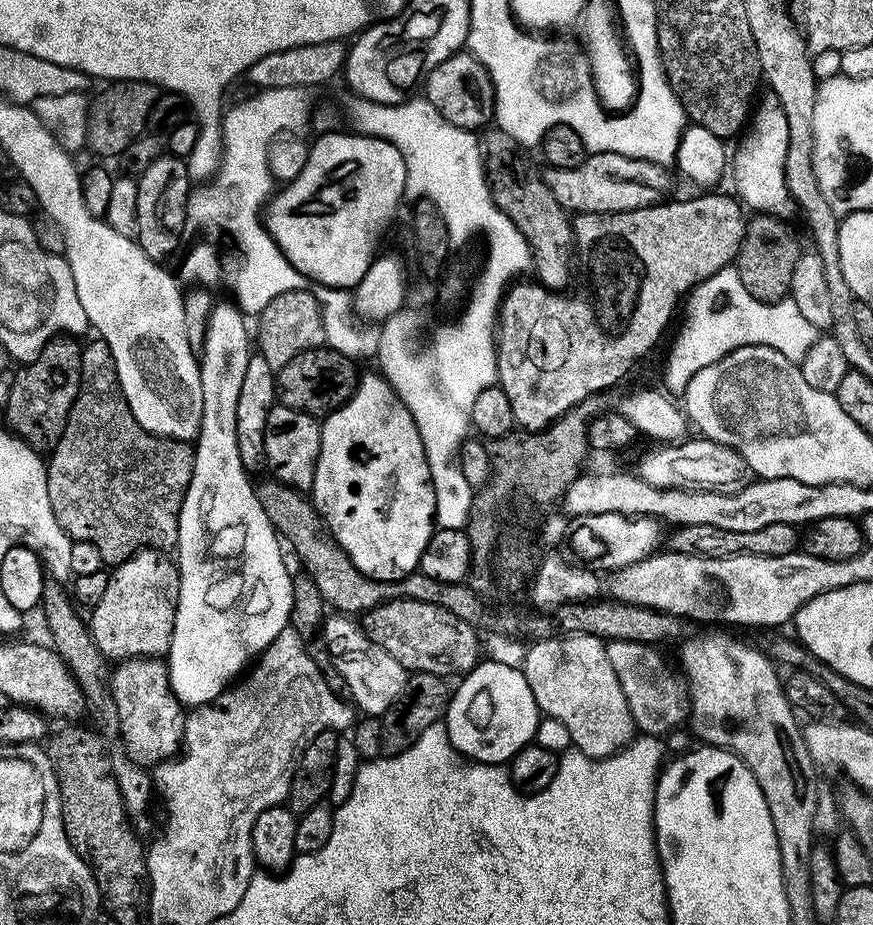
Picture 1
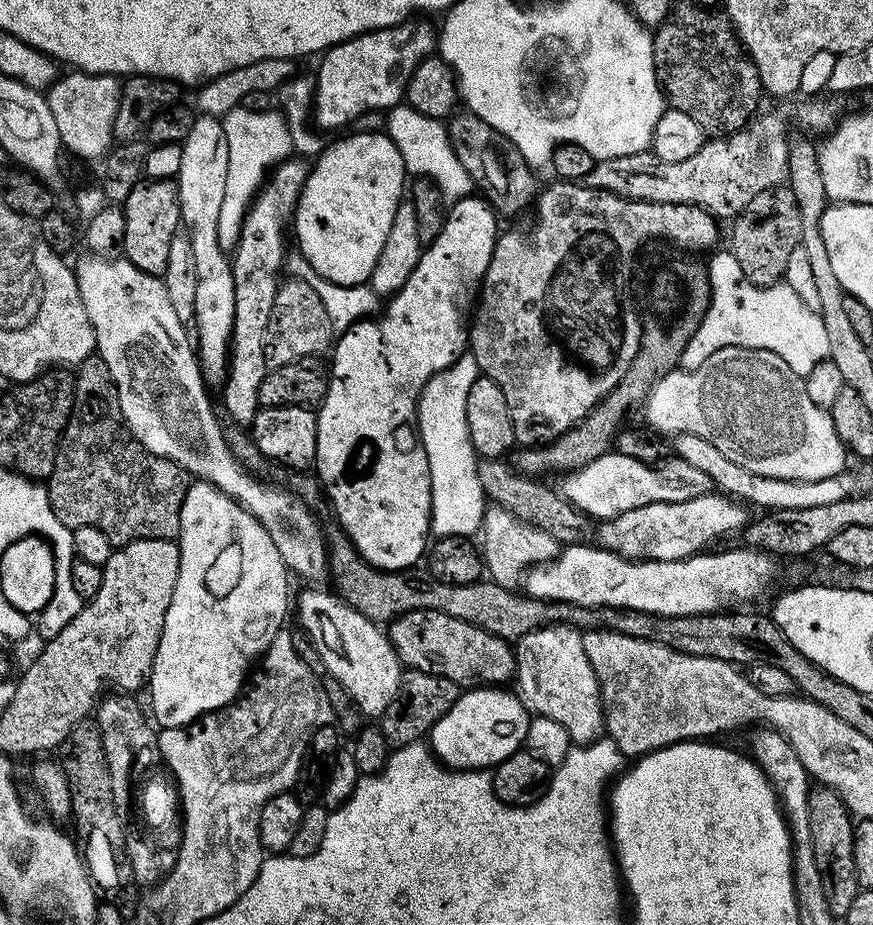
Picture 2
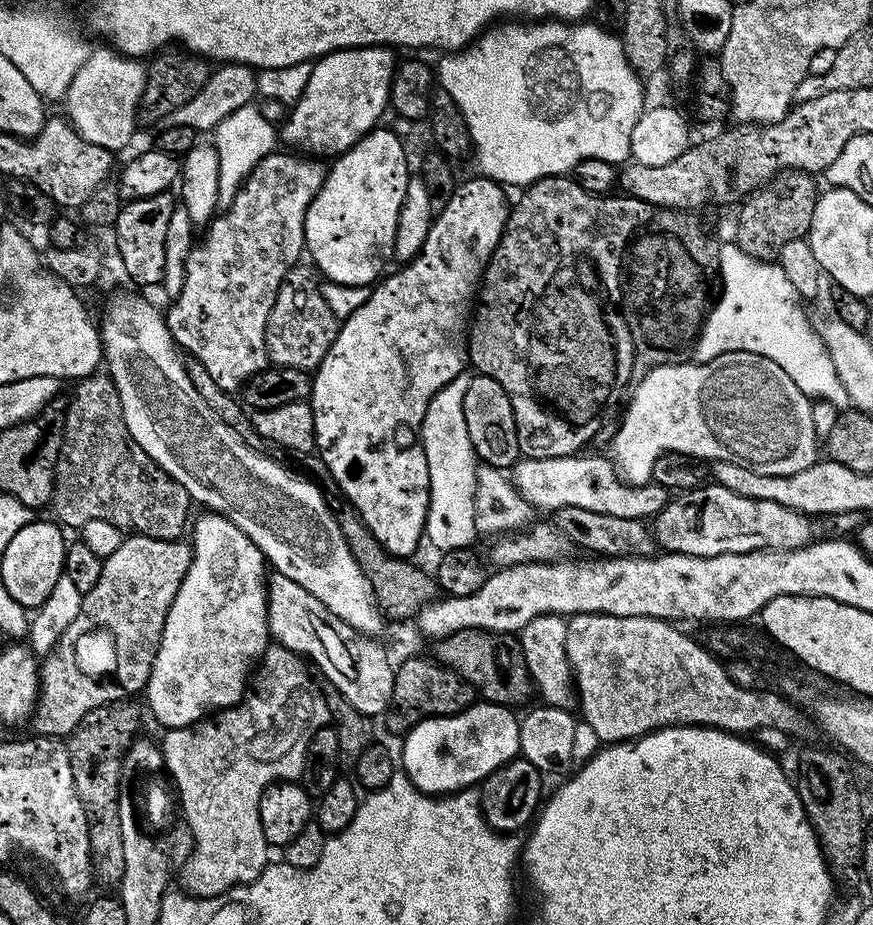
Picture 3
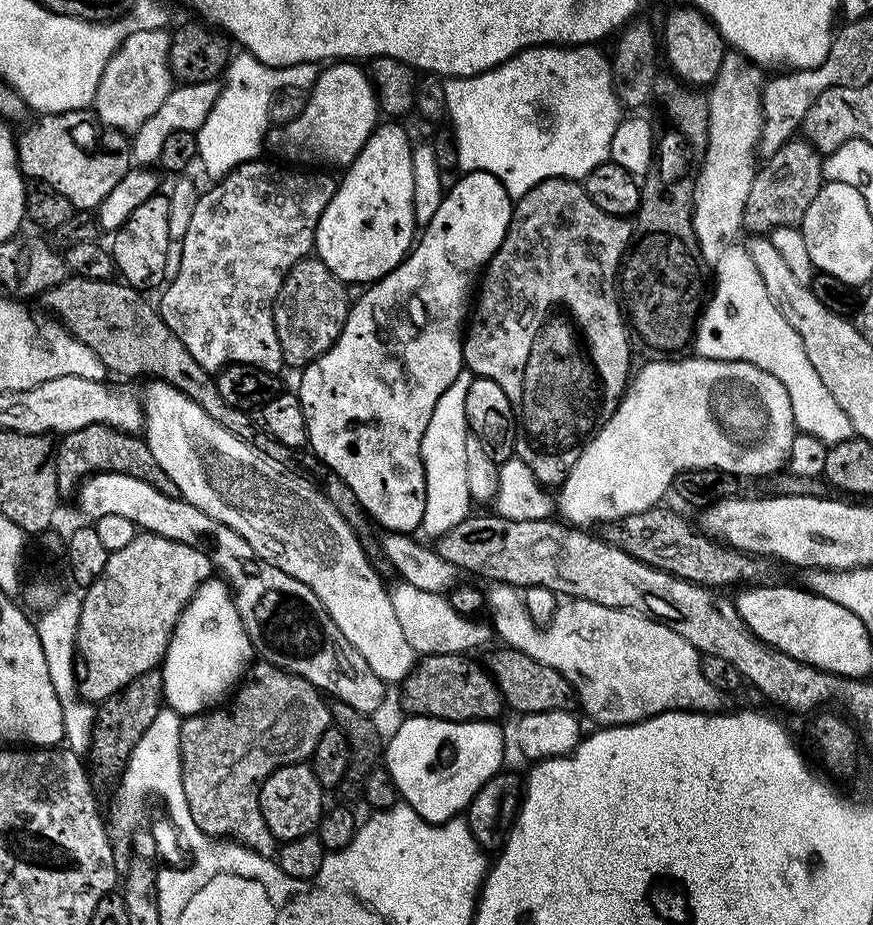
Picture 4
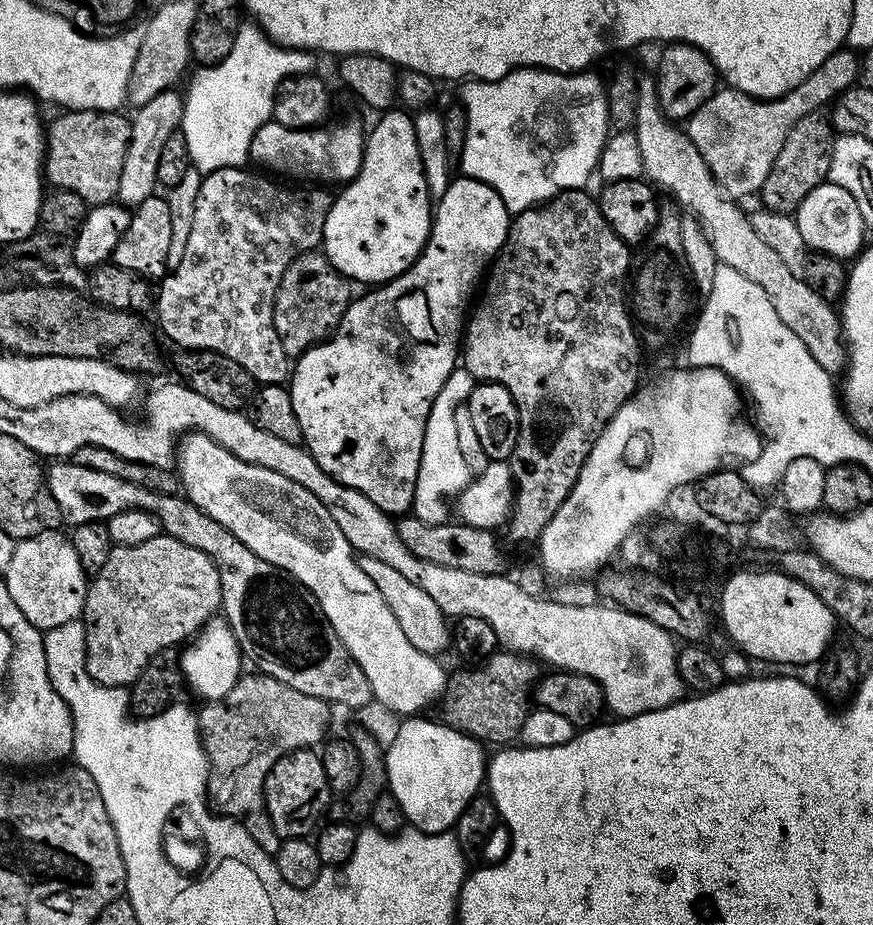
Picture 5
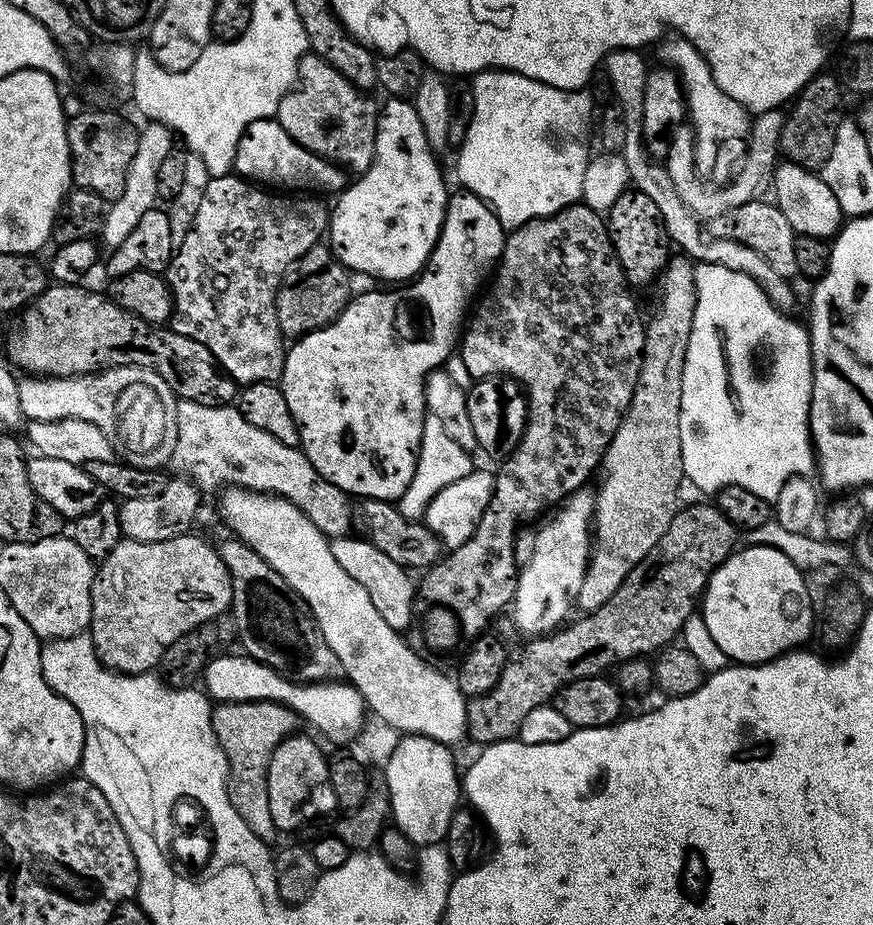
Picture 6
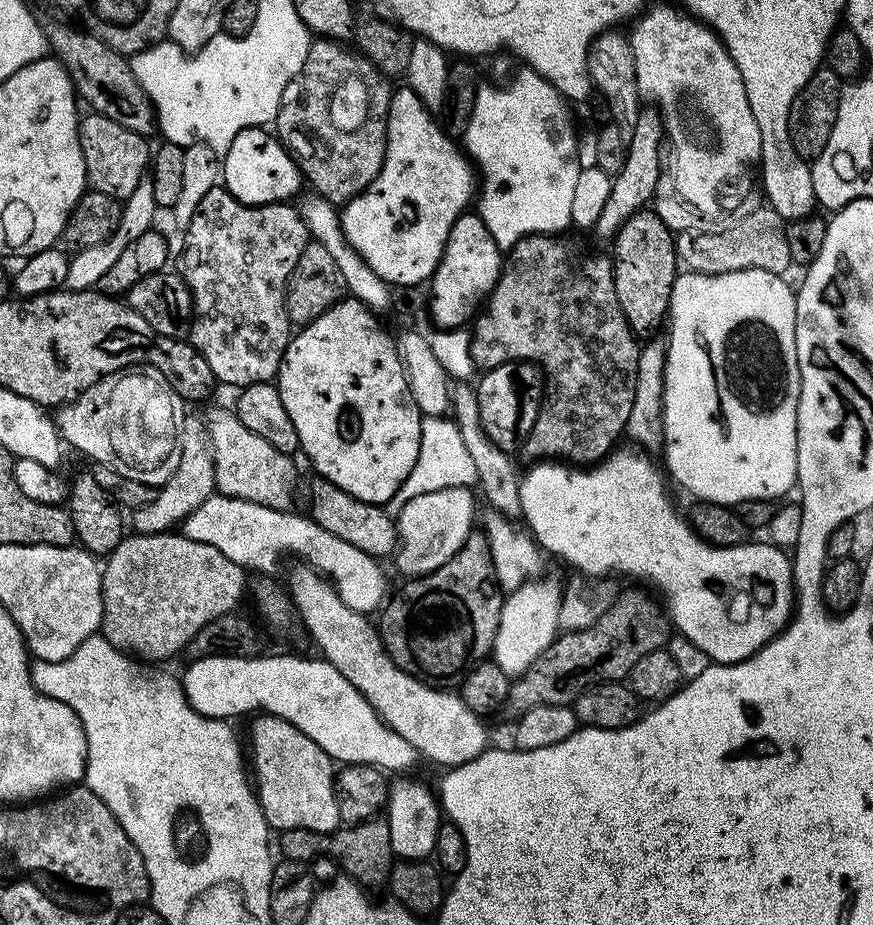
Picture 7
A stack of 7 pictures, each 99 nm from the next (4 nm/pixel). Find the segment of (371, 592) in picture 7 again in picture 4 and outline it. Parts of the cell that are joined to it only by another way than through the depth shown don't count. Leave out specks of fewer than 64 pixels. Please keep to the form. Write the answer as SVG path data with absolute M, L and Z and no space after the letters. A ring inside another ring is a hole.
M396 582L396 585L391 585L388 597L402 626L402 634L406 634L406 642L410 642L410 646L421 657L434 654L468 654L471 653L471 648L480 648L488 639L493 639L493 629L487 623L484 625L480 618L464 616L454 610L447 595L418 590L418 586Z

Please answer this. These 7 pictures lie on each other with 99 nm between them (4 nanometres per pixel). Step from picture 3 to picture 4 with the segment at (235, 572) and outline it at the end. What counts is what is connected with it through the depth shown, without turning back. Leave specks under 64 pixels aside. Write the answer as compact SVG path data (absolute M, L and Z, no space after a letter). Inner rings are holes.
M209 578L196 587L196 592L182 610L172 631L168 648L164 651L164 659L160 668L164 679L163 703L171 711L178 713L181 718L207 712L213 706L219 705L239 685L253 660L254 649L246 634L246 626L242 626L242 618L236 609L231 587L223 579Z

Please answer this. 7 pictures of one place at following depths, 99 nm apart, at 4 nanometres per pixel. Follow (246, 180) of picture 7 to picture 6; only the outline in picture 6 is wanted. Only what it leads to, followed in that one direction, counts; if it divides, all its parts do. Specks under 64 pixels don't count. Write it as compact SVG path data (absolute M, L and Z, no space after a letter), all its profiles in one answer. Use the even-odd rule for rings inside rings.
M272 118L250 122L242 138L238 138L235 175L243 176L244 179L261 186L275 186L280 190L303 190L308 194L324 194L320 192L339 194L346 187L342 171L344 170L337 163L314 154L298 142L294 142L294 138L290 138L290 134L286 134L286 130L282 130L282 126Z

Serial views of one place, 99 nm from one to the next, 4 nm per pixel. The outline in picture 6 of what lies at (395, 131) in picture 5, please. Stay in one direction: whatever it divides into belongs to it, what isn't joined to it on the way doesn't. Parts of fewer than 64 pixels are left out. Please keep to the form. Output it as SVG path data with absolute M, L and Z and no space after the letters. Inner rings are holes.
M388 98L385 104L381 103L376 117L376 141L374 142L374 158L365 172L355 177L356 181L349 183L344 191L335 197L336 205L333 203L330 208L330 219L328 221L327 239L333 254L340 259L341 264L353 273L365 272L368 276L377 276L380 280L396 280L392 282L408 282L420 275L424 265L428 263L430 254L434 250L436 240L444 225L444 215L448 209L448 197L450 188L444 185L444 176L440 173L440 164L437 153L433 152L430 142L426 142L426 130L422 130L422 118L418 118L418 110L415 103L408 98Z

